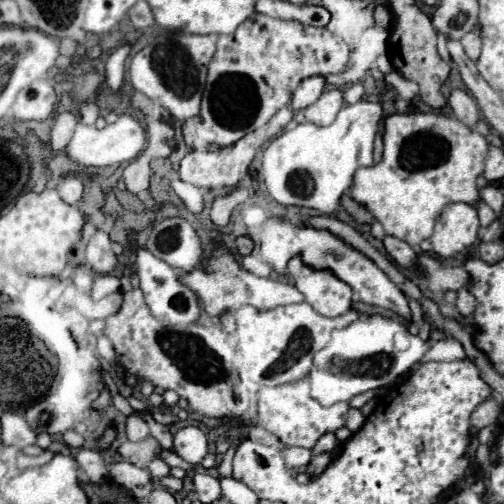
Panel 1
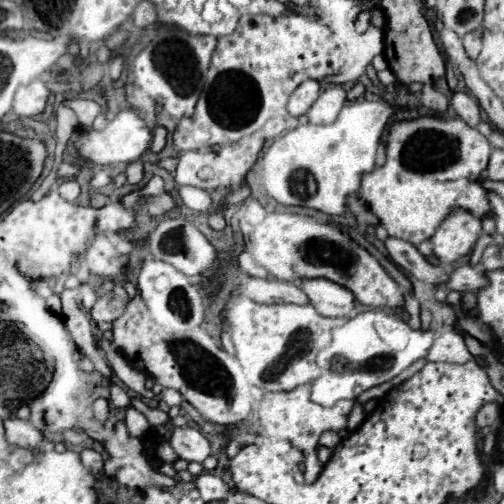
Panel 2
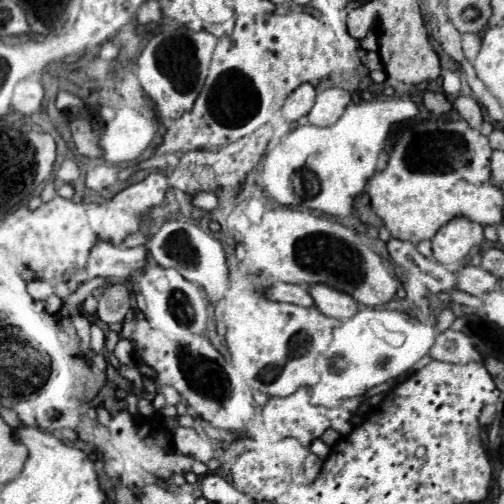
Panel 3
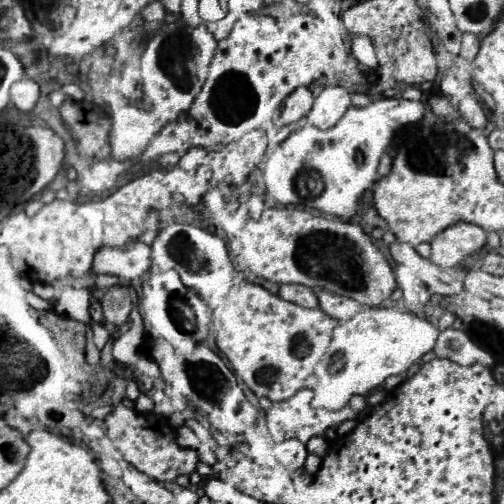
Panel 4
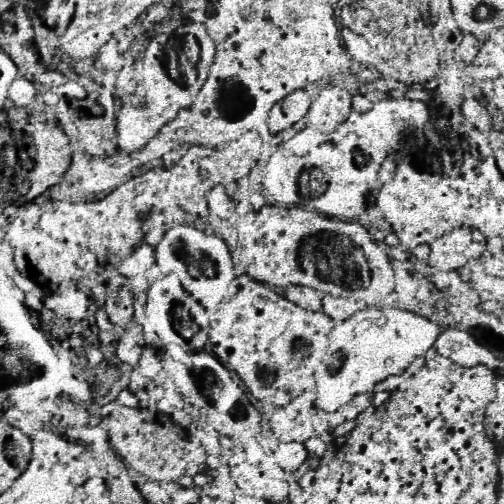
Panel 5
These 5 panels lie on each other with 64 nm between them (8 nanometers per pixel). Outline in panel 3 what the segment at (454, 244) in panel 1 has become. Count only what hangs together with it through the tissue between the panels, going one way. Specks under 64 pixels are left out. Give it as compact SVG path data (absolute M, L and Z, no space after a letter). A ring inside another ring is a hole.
M464 216L452 218L432 238L434 260L444 266L460 262L482 240L484 240L484 234L482 234L480 224L476 224Z

